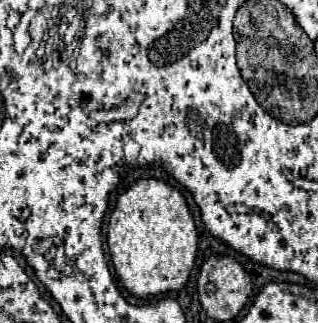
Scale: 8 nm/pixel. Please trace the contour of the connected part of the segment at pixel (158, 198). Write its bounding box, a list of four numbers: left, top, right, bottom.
[107,178,197,298]

